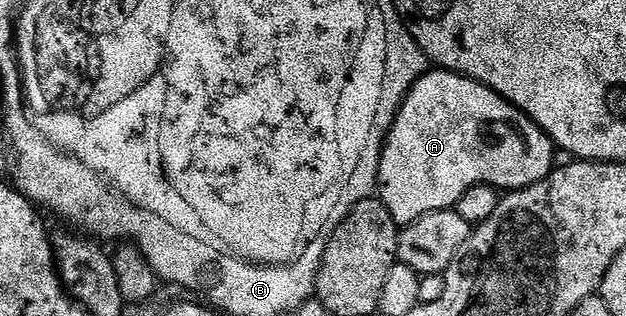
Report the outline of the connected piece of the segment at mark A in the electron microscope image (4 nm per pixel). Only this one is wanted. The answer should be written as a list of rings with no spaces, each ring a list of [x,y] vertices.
[[[431,68],[406,93],[396,120],[382,143],[376,194],[401,228],[420,220],[420,216],[428,212],[457,207],[460,196],[473,186],[492,186],[509,192],[543,182],[550,176],[550,150],[554,147],[554,141],[527,114],[492,88],[451,70]]]

